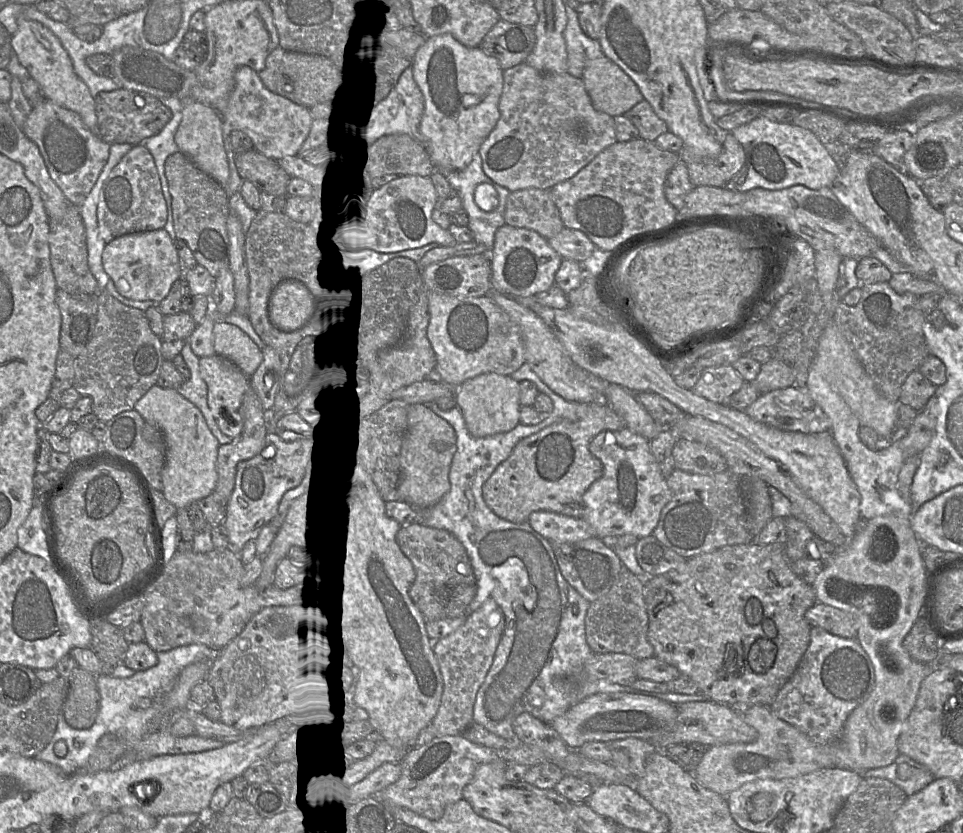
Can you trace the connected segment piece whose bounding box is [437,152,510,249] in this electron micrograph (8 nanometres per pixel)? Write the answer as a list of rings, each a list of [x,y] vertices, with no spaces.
[[[479,152],[475,153],[470,164],[462,170],[453,170],[453,171],[437,171],[443,172],[443,175],[447,179],[447,182],[451,186],[451,189],[454,189],[458,192],[461,201],[462,208],[466,211],[468,215],[468,225],[467,227],[473,233],[473,241],[485,245],[488,249],[492,249],[494,245],[494,238],[496,230],[505,224],[504,220],[504,211],[506,207],[506,200],[510,191],[492,181],[482,169],[482,160]]]

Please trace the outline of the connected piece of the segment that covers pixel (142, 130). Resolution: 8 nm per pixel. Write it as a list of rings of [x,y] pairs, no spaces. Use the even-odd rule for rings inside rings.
[[[119,87],[114,91],[99,92],[95,96],[95,113],[97,117],[97,135],[101,140],[110,145],[116,143],[144,145],[144,141],[147,138],[159,134],[172,118],[171,110],[165,106],[159,98],[144,92],[129,90],[123,87]]]

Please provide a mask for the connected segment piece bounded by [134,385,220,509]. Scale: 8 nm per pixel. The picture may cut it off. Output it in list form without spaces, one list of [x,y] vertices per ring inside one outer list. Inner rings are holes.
[[[152,386],[134,409],[151,426],[159,429],[165,440],[166,454],[162,469],[163,495],[177,509],[209,496],[215,491],[220,443],[209,429],[201,411],[176,389]]]

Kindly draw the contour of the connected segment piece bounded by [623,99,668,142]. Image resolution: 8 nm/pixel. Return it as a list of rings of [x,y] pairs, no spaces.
[[[643,99],[623,114],[639,132],[639,138],[654,142],[656,138],[667,132],[666,123],[653,111],[651,105]]]

